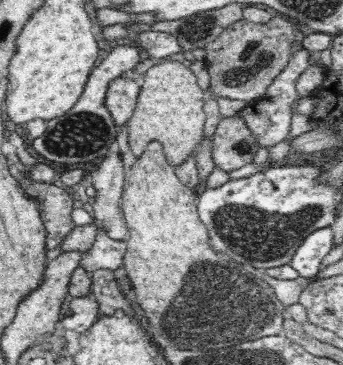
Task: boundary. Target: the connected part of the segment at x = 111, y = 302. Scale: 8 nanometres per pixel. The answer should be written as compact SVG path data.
M91 278L91 296L95 298L99 316L113 314L116 310L124 310L133 318L133 309L129 301L125 299L123 291L117 285L117 279L114 278Z

